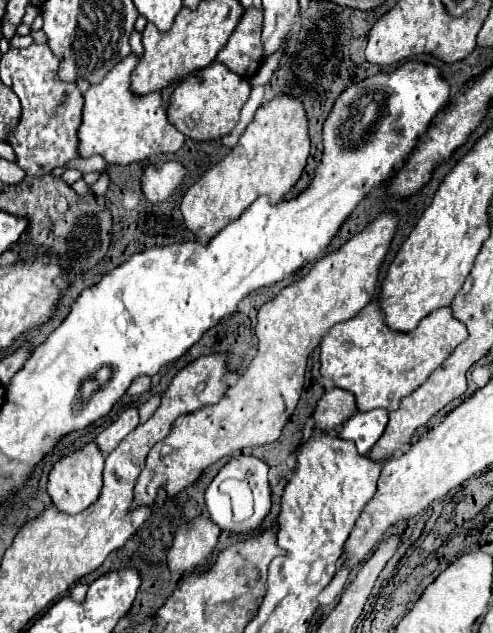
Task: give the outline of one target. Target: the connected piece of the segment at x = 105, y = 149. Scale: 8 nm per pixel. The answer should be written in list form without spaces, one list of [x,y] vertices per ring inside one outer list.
[[[125,57],[105,75],[105,79],[101,79],[101,83],[95,83],[85,91],[83,119],[77,129],[79,157],[101,155],[107,165],[129,165],[151,155],[177,153],[181,149],[185,135],[167,121],[161,95],[149,93],[139,97],[129,91],[129,75],[137,63],[139,57]]]

